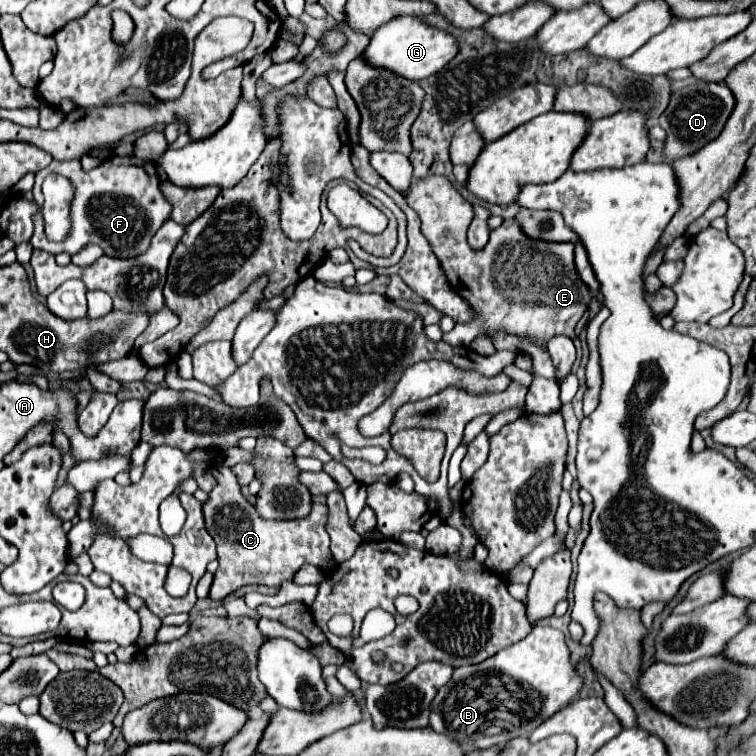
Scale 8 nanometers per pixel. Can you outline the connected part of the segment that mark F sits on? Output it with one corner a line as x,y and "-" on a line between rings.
112,155
90,173
82,171
80,161
52,161
46,169
36,173
36,183
32,189
36,203
44,201
42,181
50,173
62,173
74,185
74,201
70,205
70,237
66,237
66,241
46,241
44,229
36,227
30,239
34,247
50,251
54,255
60,251
68,251
70,255
74,255
84,245
96,243
110,257
136,257
148,249
152,235
158,231
158,225
168,219
172,209
160,193
156,167
152,163
140,161
134,155

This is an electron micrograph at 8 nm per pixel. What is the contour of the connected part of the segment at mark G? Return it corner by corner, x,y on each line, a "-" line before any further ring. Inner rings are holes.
406,15
406,17
396,17
394,21
388,21
380,29
376,29
360,57
368,65
374,65
376,69
390,69
392,73
408,77
410,81
422,81
438,73
456,55
456,51
458,47
454,37
418,21
416,17

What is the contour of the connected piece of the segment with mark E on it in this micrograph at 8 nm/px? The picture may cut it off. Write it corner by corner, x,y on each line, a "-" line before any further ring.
446,177
414,179
414,183
406,193
406,201
420,215
422,233
432,245
434,255
440,259
440,265
448,277
450,287
454,287
454,291
478,311
478,321
470,323
470,327
456,325
450,333
444,333
442,339
446,343
468,347
478,335
482,335
484,329
506,329
516,335
536,337
542,343
546,343
550,337
556,337
556,335
568,335
574,339
574,325
578,323
578,319
582,317
582,313
586,311
592,299
588,287
580,281
574,267
574,243
534,241
526,237
520,225
512,219
512,221
504,221
498,229
490,233
490,241
482,251
474,251
467,243
471,214
474,214
473,207
458,195
458,191
450,185

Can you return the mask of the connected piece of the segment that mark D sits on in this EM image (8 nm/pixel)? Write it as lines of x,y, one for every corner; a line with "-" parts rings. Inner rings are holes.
698,81
672,93
670,105
660,115
660,127
666,131
662,153
668,159
668,163
674,163
674,159
678,157
696,153
698,149
714,141
722,133
732,109
734,109
734,95
724,83

